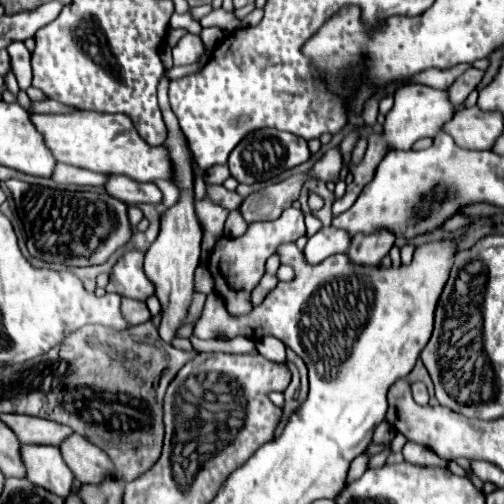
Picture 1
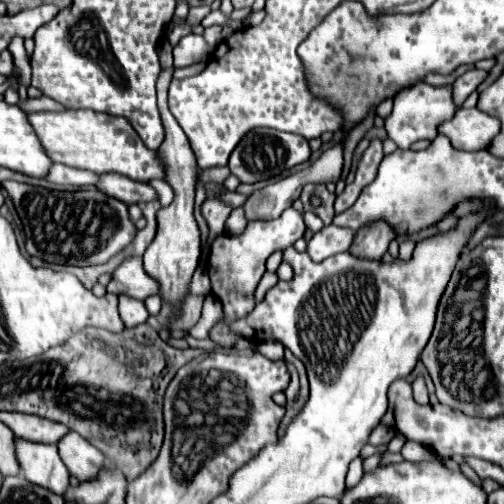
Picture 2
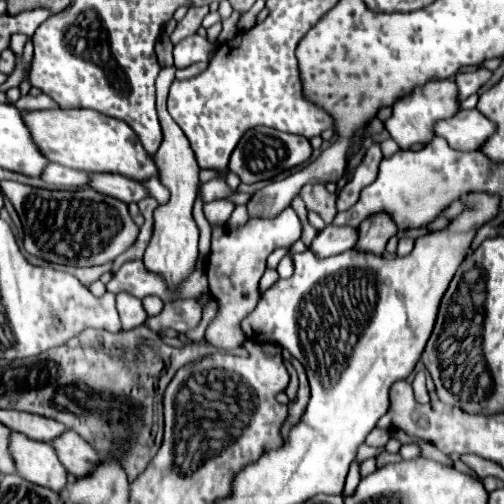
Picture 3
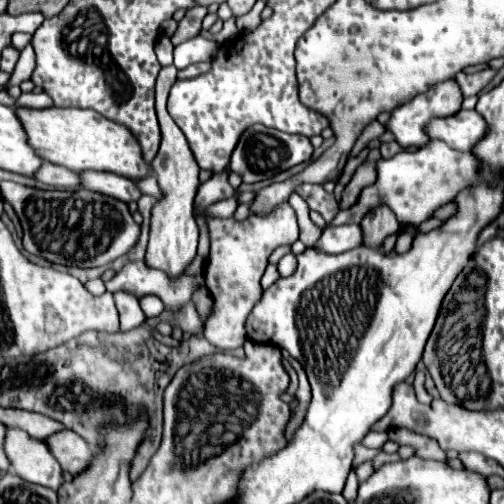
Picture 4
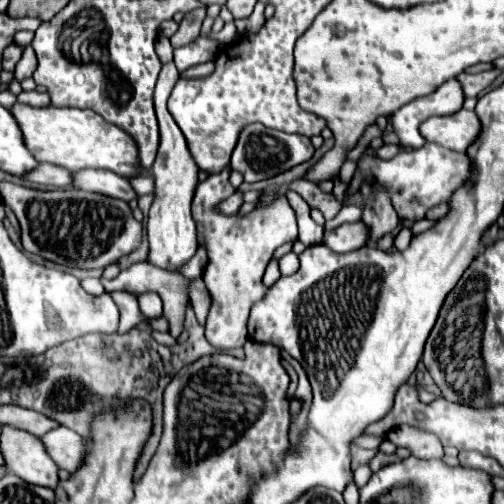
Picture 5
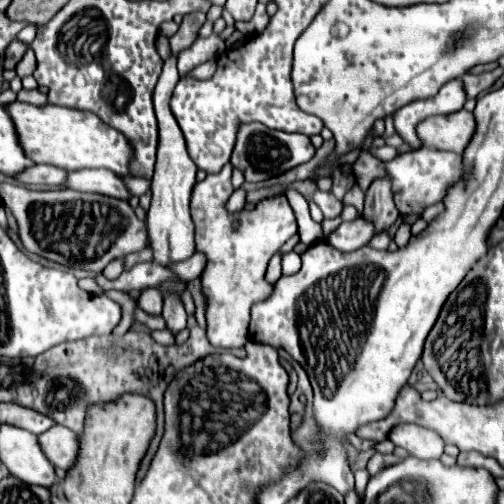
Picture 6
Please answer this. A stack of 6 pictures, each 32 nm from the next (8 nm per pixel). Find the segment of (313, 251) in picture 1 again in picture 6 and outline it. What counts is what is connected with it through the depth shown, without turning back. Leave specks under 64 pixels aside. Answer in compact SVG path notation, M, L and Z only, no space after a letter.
M358 218L354 222L342 222L334 232L326 236L326 242L340 252L352 252L366 246L372 236L372 226L364 224L364 218Z

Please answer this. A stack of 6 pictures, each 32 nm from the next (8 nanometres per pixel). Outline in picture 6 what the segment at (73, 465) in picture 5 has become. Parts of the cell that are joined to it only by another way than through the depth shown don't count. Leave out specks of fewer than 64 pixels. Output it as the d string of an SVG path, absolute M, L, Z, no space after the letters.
M56 424L56 428L50 428L38 440L40 446L44 448L44 454L52 460L56 468L70 470L76 464L78 450L80 450L80 438L76 432Z

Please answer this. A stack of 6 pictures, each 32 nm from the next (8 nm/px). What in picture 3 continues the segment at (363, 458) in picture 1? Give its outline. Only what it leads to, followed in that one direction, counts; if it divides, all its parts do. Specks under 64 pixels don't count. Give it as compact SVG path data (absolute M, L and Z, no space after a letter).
M353 461L346 477L343 496L350 496L354 493L354 490L357 488L361 480L359 473L359 464L357 464L357 461Z

